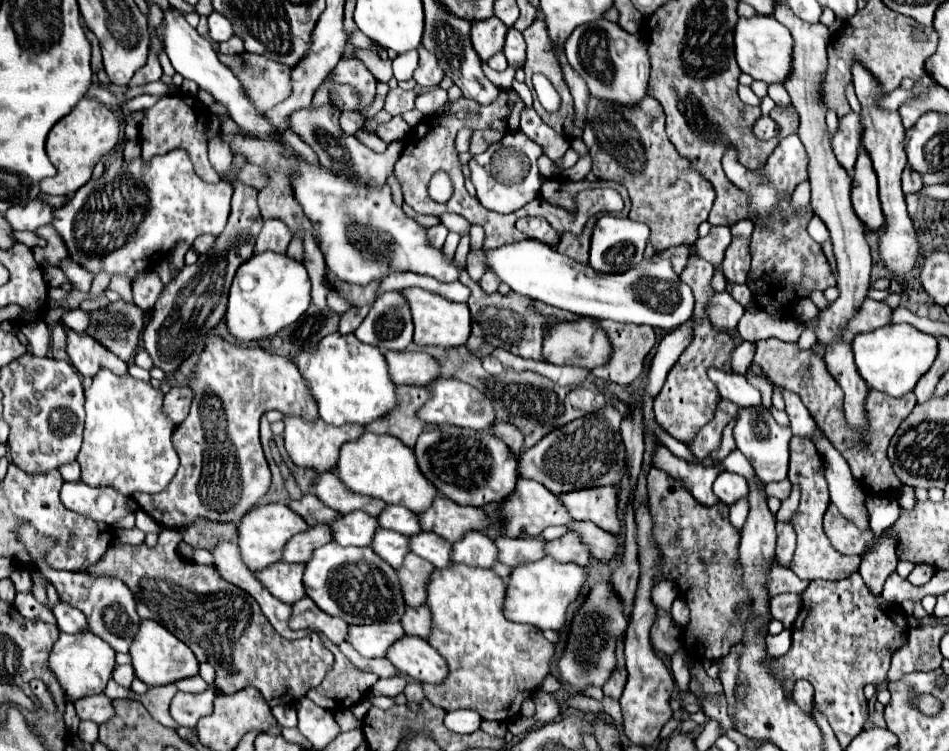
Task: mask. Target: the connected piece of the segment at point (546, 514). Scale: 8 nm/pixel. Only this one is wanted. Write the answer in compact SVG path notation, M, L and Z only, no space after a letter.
M520 478L516 484L516 492L506 500L502 508L502 534L510 538L530 538L530 536L540 536L544 528L548 526L568 526L568 522L574 522L570 518L570 512L558 502L558 496L554 496L550 490L546 490L542 484L534 480Z

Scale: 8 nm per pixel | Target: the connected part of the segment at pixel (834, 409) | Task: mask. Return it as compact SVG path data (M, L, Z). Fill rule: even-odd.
M768 338L762 342L756 342L758 346L758 364L768 372L770 380L782 388L788 388L796 392L804 406L810 410L818 426L826 432L830 442L836 446L836 450L846 458L852 474L856 480L866 486L872 494L894 494L892 490L900 490L902 482L898 482L898 476L894 474L888 458L886 448L894 432L898 430L900 422L912 412L916 406L916 396L910 392L902 398L890 398L888 394L870 390L866 398L866 420L868 428L858 430L852 428L844 420L844 408L842 408L842 388L836 384L832 374L826 370L826 364L822 358L814 358L810 350L800 350L798 344L786 344L777 338Z

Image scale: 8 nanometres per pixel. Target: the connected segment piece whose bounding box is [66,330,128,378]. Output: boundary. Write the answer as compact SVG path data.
M66 330L68 334L68 356L74 364L74 368L84 376L84 378L94 378L98 370L108 368L118 376L128 374L126 362L122 362L116 354L112 354L108 348L98 344L92 336L80 334L74 330Z

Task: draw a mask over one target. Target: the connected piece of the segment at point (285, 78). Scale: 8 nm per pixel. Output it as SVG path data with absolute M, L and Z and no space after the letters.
M250 52L236 56L218 54L218 58L224 66L234 70L234 76L246 86L250 102L254 102L258 110L268 110L290 94L290 66Z

